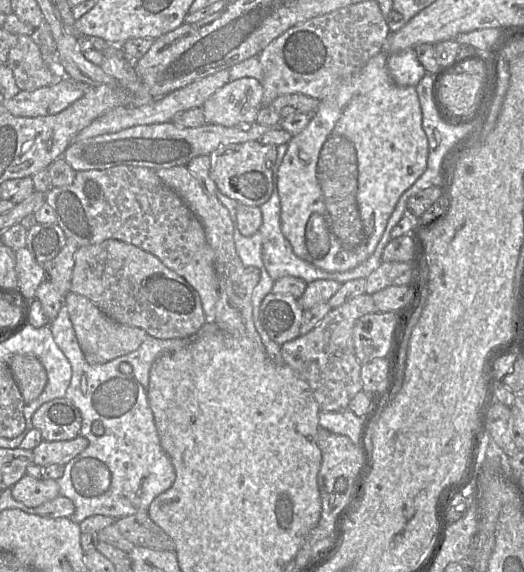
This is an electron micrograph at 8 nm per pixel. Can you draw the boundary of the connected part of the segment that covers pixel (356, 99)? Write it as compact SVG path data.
M382 50L373 56L354 76L339 85L323 90L317 111L311 115L308 126L292 136L287 151L278 168L278 194L281 203L281 231L290 242L293 252L304 261L328 272L345 272L365 262L374 252L387 222L401 195L423 174L427 167L429 146L422 126L422 110L416 87L400 86L392 79L387 68L388 55Z

